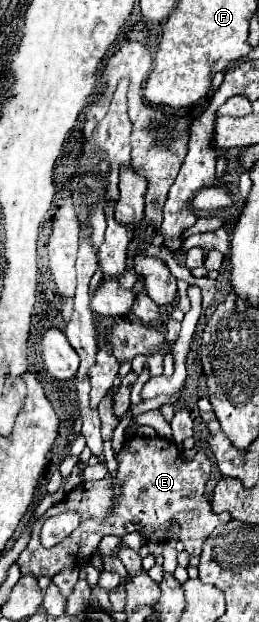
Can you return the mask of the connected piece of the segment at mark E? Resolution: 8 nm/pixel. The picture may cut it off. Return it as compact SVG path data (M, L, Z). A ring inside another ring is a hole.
M134 436L128 441L128 447L116 455L118 469L116 477L106 477L100 481L84 481L66 497L56 503L52 509L48 509L42 517L36 519L32 527L32 539L20 555L20 571L22 575L32 573L36 577L46 575L54 577L56 573L68 569L68 567L80 567L86 561L90 561L88 551L96 551L104 535L118 535L122 537L124 533L140 531L148 541L164 541L166 539L166 529L172 519L176 519L182 525L180 531L180 541L186 545L186 551L190 555L200 557L202 543L210 537L210 533L218 525L226 525L231 520L229 513L216 515L212 511L210 501L204 495L204 485L210 477L210 461L204 451L198 451L192 461L184 461L180 455L178 447L174 441L162 439L162 437L142 437ZM116 485L122 485L120 497L114 497ZM64 511L76 511L82 515L80 527L71 533L64 541L58 545L44 549L40 545L40 527L42 523L54 515L54 513L64 513Z

